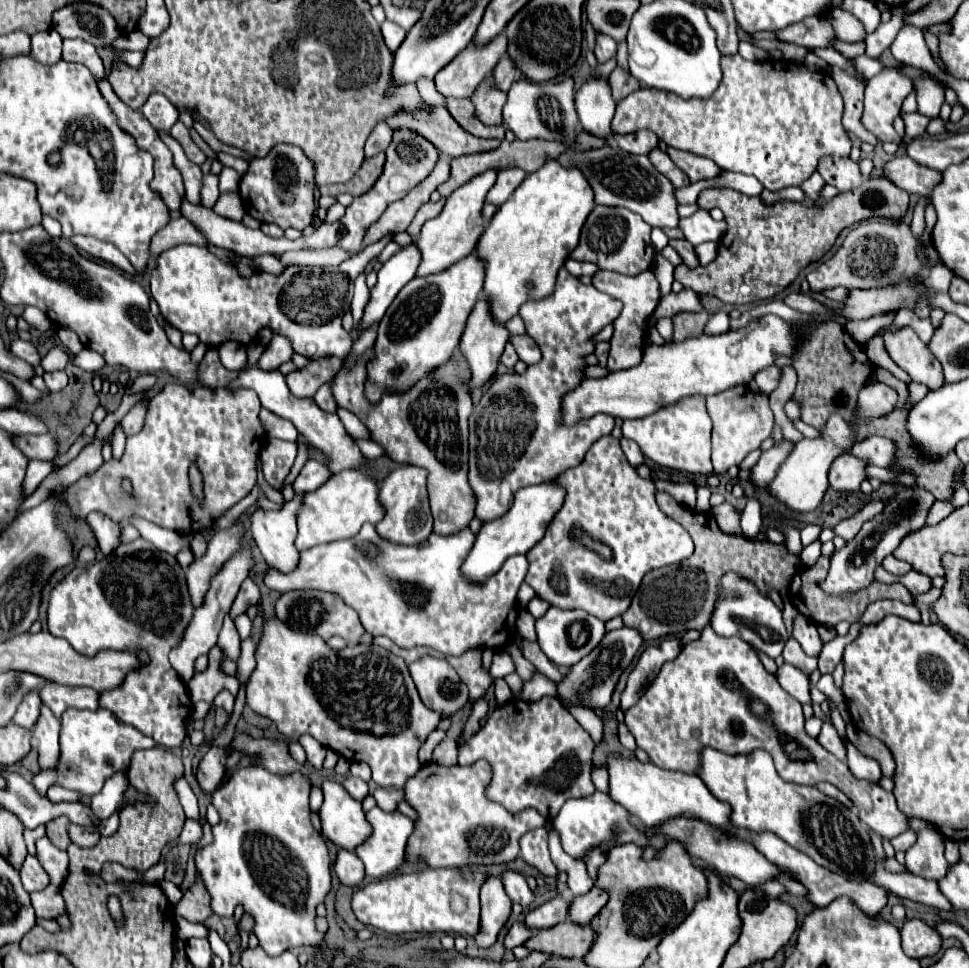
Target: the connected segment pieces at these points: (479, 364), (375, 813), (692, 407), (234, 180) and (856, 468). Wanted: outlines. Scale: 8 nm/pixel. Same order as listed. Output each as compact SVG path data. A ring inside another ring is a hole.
M484 297L478 299L478 303L474 305L470 317L468 317L468 323L466 323L466 329L460 337L460 355L466 359L468 363L468 369L470 369L470 377L466 379L466 385L470 389L476 389L476 387L484 387L488 381L492 381L492 377L496 375L496 369L498 369L498 363L500 363L500 355L504 351L504 345L508 341L510 333L506 331L504 325L498 325L492 321L492 317L488 315L488 303Z
M380 807L370 809L366 815L368 815L368 821L372 823L372 827L374 827L374 833L362 845L358 845L356 851L354 851L364 861L366 875L372 877L372 879L382 879L382 877L398 873L406 865L406 845L408 845L410 835L414 833L414 821L408 819L400 811L386 813Z
M702 395L680 399L678 403L662 407L660 411L644 419L622 423L624 437L636 441L648 459L652 459L662 467L686 473L700 473L700 475L710 475L714 471L710 461L710 431L712 431L712 421L706 413L706 403Z
M222 167L222 173L220 173L220 191L238 191L238 181L240 181L240 175L236 171L232 171L230 167Z
M838 455L828 471L828 483L836 491L856 491L860 489L860 483L864 481L864 467L866 461L862 463L852 463L850 455Z

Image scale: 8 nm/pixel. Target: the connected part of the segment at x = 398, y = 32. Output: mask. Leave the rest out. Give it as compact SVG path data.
M388 19L382 23L382 35L384 35L384 41L388 45L388 49L394 53L398 49L398 45L404 41L406 37L406 31L394 23L390 23Z

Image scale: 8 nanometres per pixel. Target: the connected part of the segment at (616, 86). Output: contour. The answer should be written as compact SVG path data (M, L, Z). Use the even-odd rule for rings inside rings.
M616 67L616 69L610 73L608 83L610 83L610 87L612 87L612 97L614 97L616 103L618 103L620 99L628 97L632 91L638 91L638 89L642 87L638 79L634 79L632 75L628 75L628 73L622 71L620 67Z

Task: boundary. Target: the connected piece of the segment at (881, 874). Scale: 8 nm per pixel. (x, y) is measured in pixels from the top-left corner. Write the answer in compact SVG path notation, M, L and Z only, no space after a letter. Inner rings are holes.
M876 871L872 875L872 881L896 893L902 899L910 899L940 911L952 911L952 903L948 903L948 899L940 895L938 881L928 881L912 873L890 873L890 871Z

